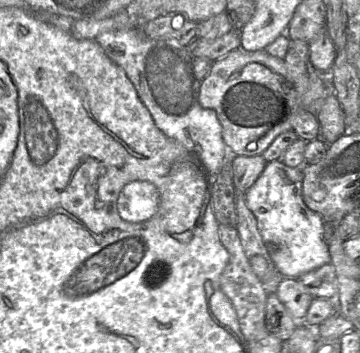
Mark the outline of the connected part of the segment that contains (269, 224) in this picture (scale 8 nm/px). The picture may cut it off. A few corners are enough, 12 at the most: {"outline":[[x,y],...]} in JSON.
{"outline":[[268,162],[245,194],[274,264],[268,294],[330,263],[304,163]]}

